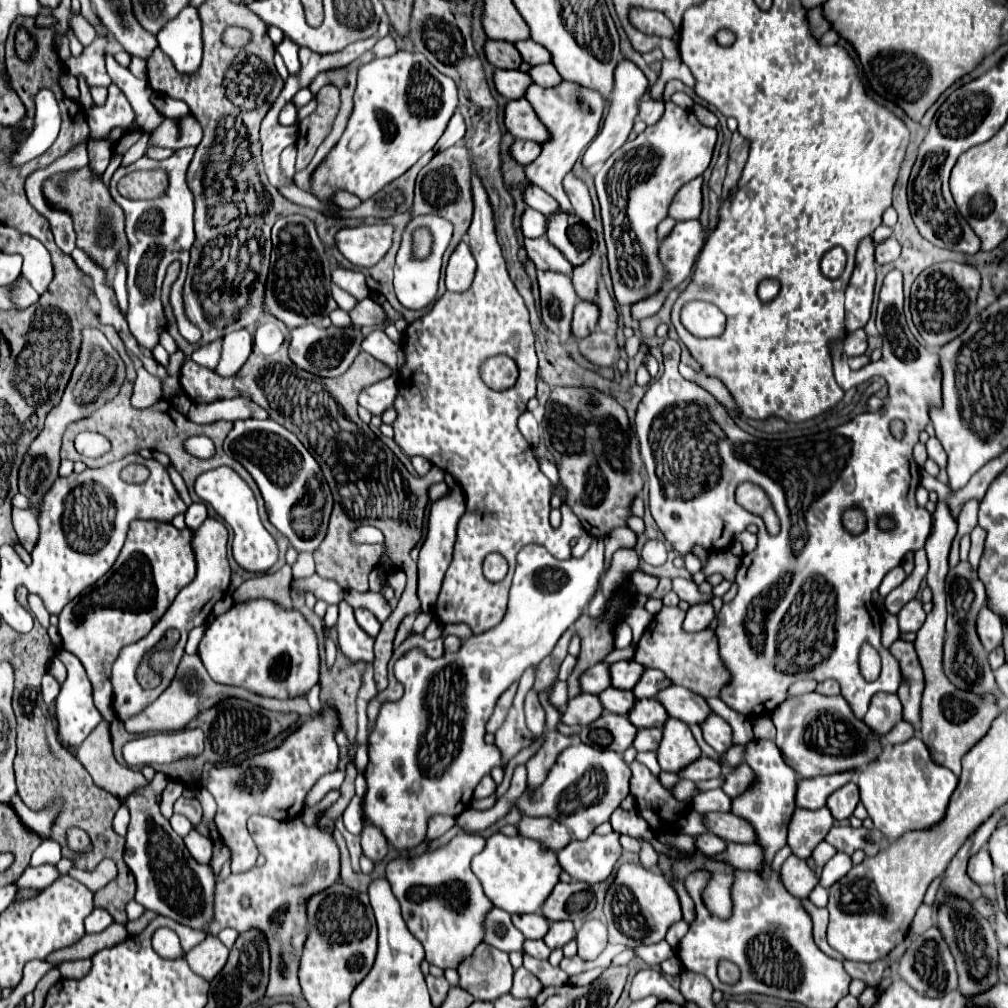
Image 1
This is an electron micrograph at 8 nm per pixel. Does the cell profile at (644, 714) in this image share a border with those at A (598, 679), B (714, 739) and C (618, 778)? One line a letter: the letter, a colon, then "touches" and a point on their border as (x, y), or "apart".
A: apart
B: apart
C: apart

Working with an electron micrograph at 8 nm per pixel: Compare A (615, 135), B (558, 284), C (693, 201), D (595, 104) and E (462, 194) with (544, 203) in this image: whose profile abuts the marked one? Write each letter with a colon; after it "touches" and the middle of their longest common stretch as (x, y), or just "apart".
A: apart
B: apart
C: apart
D: touches (546, 192)
E: apart

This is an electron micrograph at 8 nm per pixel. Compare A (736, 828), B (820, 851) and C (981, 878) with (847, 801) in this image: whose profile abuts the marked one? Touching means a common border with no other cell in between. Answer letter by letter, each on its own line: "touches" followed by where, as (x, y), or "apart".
A: apart
B: apart
C: apart

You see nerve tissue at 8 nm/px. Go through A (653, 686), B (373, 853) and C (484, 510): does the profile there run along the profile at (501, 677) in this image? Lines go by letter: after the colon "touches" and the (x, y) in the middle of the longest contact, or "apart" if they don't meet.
A: apart
B: touches (380, 830)
C: touches (512, 577)

